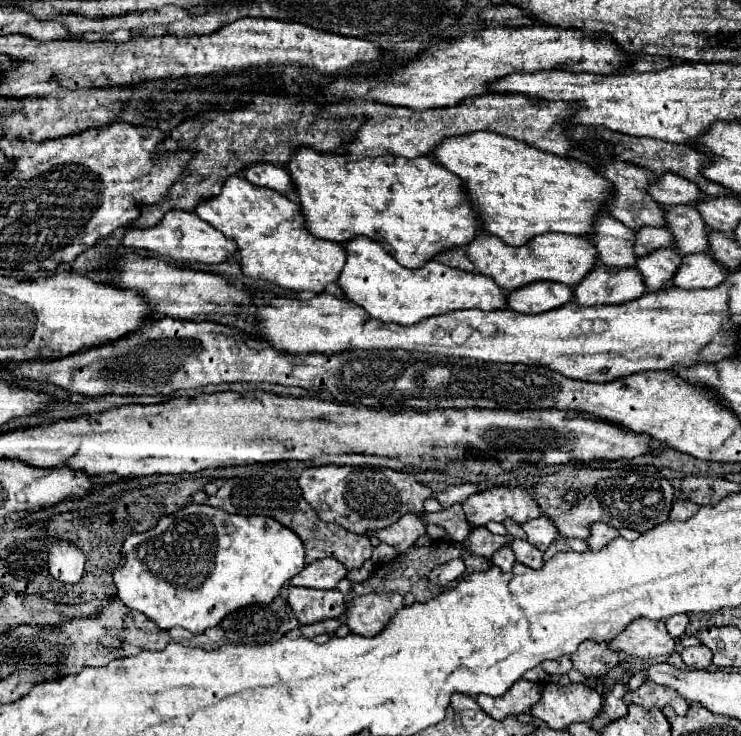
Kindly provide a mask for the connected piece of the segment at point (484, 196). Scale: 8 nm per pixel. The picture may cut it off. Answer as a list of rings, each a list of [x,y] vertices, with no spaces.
[[[477,131],[445,139],[433,157],[463,179],[469,201],[479,211],[483,231],[521,247],[543,233],[593,235],[593,221],[613,199],[613,185],[597,169],[529,147],[513,137]]]

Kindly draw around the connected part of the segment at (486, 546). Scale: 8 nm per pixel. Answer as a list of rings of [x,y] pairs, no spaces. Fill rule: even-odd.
[[[475,527],[473,533],[469,535],[467,543],[465,543],[465,549],[471,551],[471,553],[477,553],[477,555],[483,555],[487,559],[491,559],[491,555],[505,547],[509,543],[509,537],[501,537],[501,535],[493,535],[491,531],[487,531],[485,527]]]

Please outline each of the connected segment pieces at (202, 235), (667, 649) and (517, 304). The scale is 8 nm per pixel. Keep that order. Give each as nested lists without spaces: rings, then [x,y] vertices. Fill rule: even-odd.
[[[171,209],[163,221],[151,229],[127,229],[123,243],[131,249],[153,251],[175,263],[223,263],[237,251],[237,243],[233,243],[233,239],[227,239],[221,231],[199,219],[195,213],[181,209]]]
[[[637,619],[609,643],[609,649],[637,659],[657,659],[673,653],[675,639],[665,631],[663,621]]]
[[[531,283],[521,291],[511,291],[507,299],[513,311],[545,313],[567,305],[573,299],[573,289],[563,283]]]

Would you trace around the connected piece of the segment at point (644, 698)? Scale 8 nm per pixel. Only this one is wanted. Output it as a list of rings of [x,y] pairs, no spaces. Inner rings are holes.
[[[647,681],[641,687],[637,687],[633,691],[627,691],[623,695],[623,701],[627,705],[635,703],[635,705],[641,705],[641,707],[647,707],[647,709],[653,709],[653,707],[663,709],[663,707],[671,705],[677,715],[685,715],[687,709],[689,709],[687,701],[681,695],[677,695],[675,689],[659,685],[659,683],[653,683],[653,681]]]

